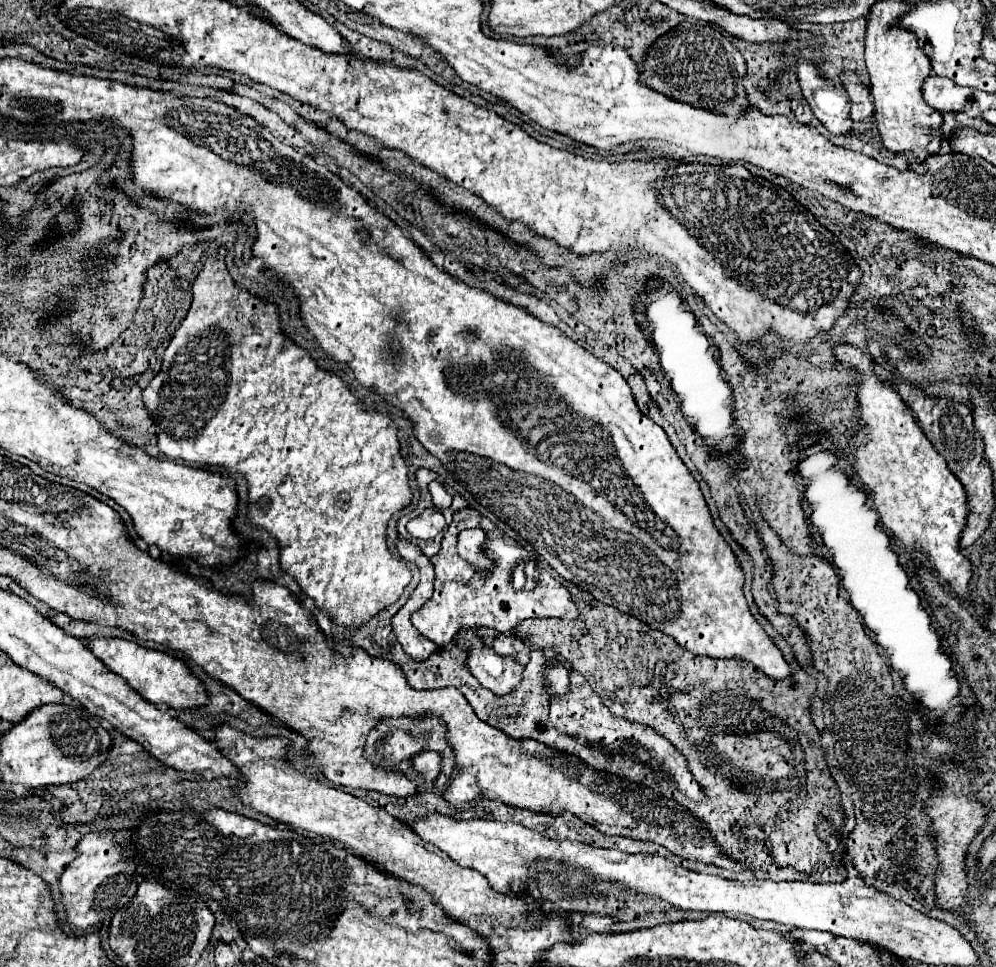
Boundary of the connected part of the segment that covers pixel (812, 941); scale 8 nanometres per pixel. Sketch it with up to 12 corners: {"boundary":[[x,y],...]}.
{"boundary":[[802,931],[806,945],[826,945],[836,935],[824,931]]}

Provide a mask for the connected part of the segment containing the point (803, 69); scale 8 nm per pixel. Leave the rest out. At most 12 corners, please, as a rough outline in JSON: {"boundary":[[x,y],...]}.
{"boundary":[[804,59],[798,81],[818,121],[850,135],[844,87],[822,79]]}

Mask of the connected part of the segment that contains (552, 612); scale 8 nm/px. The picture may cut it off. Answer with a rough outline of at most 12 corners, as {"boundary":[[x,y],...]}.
{"boundary":[[510,537],[484,583],[434,561],[412,625],[446,649],[460,629],[576,619],[568,589]]}

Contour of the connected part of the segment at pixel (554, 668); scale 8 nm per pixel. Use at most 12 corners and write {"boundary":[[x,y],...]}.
{"boundary":[[560,655],[548,659],[542,683],[548,699],[570,693],[570,669]]}

